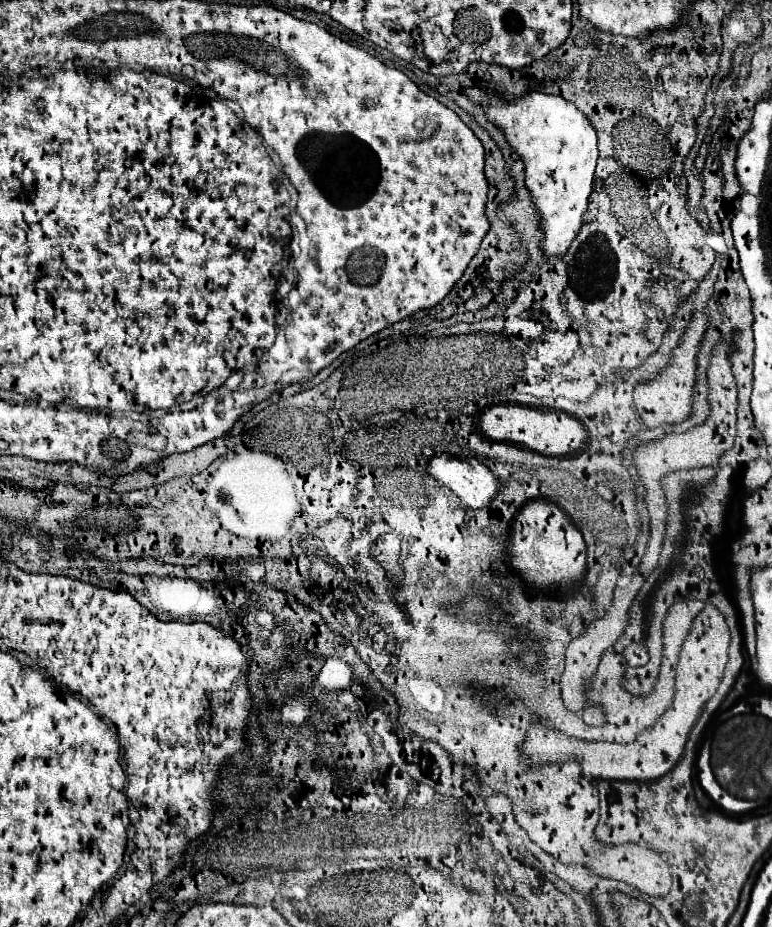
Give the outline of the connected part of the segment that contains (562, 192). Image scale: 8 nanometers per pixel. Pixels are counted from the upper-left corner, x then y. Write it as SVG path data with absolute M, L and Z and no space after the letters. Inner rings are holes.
M469 89L465 95L473 103L481 103L485 107L491 123L503 131L505 141L523 161L525 187L541 215L543 261L561 259L565 249L575 239L577 229L581 227L581 219L587 209L587 197L591 195L593 173L599 159L597 131L593 123L571 101L559 95L529 91L521 99L513 99L513 103L505 103L505 99L493 99L481 89Z

